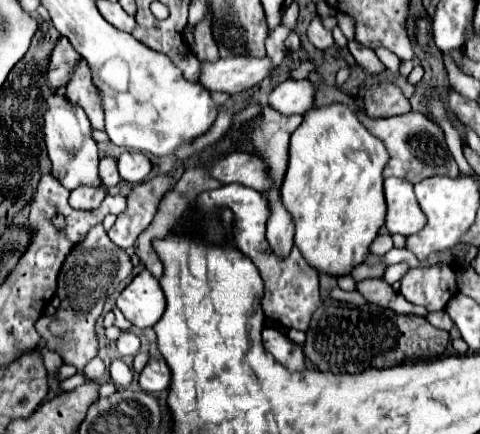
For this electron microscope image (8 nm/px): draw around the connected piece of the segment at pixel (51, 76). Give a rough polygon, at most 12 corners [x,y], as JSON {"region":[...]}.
{"region":[[60,38],[50,56],[48,80],[64,88],[80,54]]}

